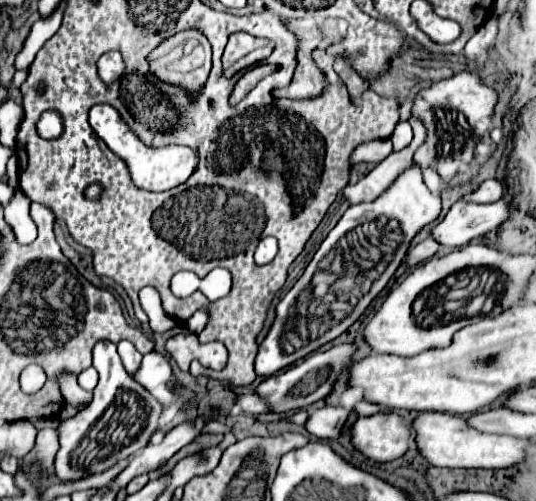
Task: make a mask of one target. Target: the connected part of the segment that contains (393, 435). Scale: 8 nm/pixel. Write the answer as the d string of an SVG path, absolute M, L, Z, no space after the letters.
M396 413L358 417L358 421L350 427L350 441L354 449L378 463L394 461L412 447L408 425Z

